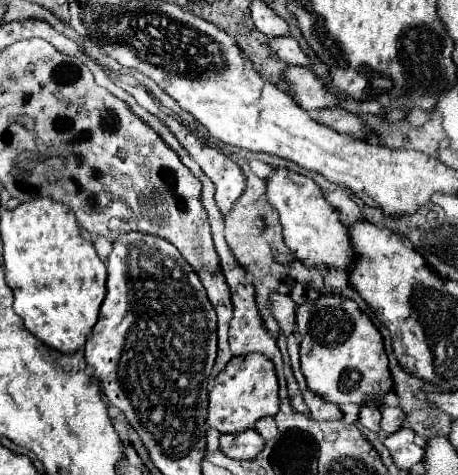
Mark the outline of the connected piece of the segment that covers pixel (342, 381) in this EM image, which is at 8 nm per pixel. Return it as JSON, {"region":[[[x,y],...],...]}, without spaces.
{"region":[[[321,294],[317,300],[305,300],[297,308],[297,332],[301,334],[301,370],[313,394],[327,398],[337,406],[341,404],[379,406],[383,402],[383,396],[393,390],[383,338],[379,330],[373,326],[373,322],[367,318],[367,314],[363,314],[353,300],[339,294]]]}

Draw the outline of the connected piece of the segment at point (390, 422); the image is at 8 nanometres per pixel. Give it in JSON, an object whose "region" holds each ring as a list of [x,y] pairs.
{"region":[[[381,406],[381,412],[383,412],[383,420],[381,420],[381,430],[385,432],[385,434],[393,434],[395,430],[399,430],[401,426],[403,426],[403,420],[405,420],[405,412],[399,408],[399,406],[395,406],[395,408],[391,408],[391,406]]]}

